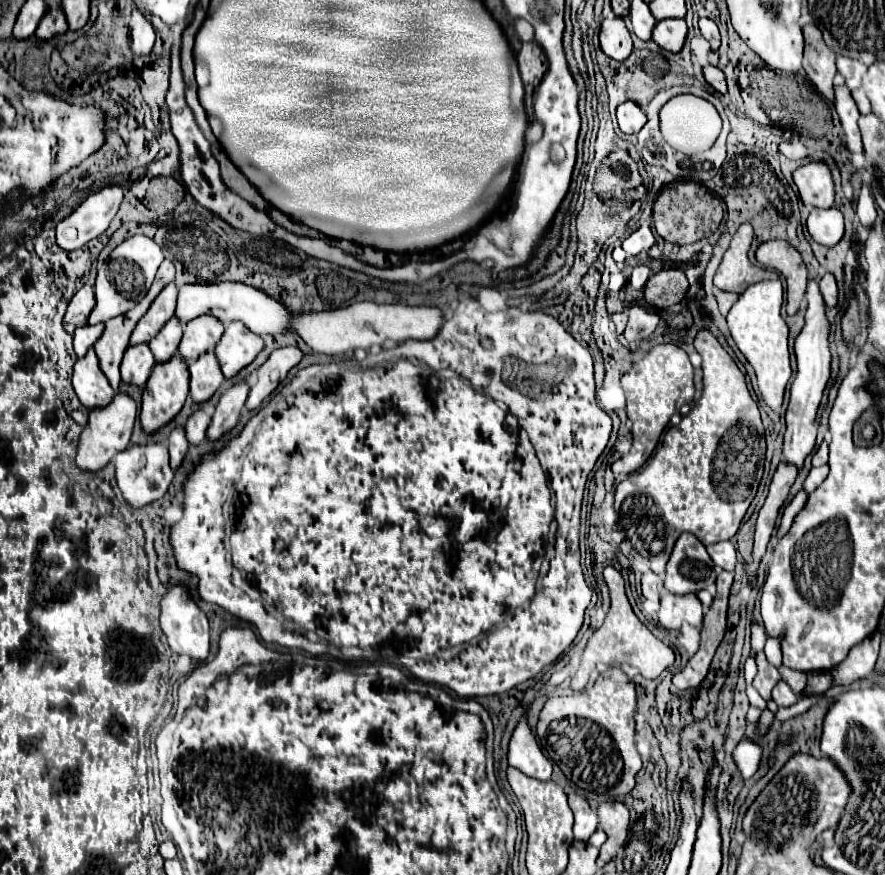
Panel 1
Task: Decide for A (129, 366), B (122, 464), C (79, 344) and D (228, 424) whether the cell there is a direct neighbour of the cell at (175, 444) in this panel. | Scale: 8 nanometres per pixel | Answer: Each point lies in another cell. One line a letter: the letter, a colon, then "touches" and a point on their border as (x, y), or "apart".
A: apart
B: touches (169, 458)
C: apart
D: apart

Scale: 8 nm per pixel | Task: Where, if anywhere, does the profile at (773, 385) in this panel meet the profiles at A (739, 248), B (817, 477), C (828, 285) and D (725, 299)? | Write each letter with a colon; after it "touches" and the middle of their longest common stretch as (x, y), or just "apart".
A: touches (756, 283)
B: apart
C: apart
D: touches (732, 306)

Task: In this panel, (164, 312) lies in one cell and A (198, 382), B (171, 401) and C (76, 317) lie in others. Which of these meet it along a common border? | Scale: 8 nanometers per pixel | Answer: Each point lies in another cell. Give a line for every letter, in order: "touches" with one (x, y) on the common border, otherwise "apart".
A: apart
B: apart
C: apart

